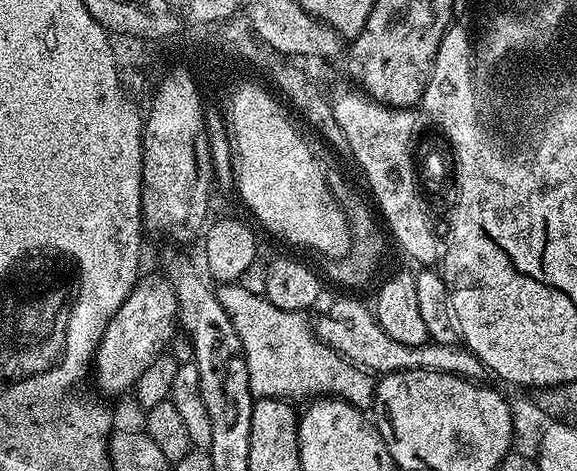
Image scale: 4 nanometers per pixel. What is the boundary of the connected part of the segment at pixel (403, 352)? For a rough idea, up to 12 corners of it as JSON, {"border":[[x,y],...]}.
{"border":[[336,299],[316,338],[377,376],[437,371],[483,380],[463,345],[401,345],[373,308]]}

